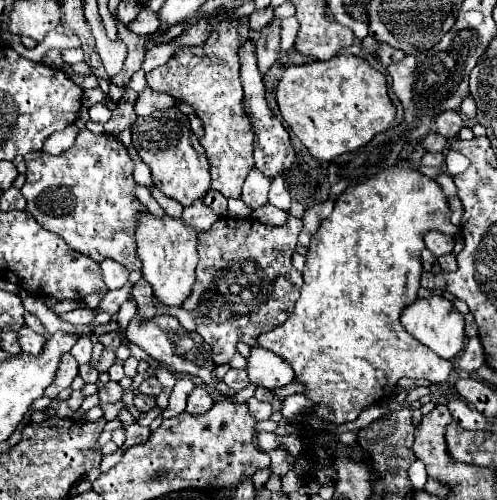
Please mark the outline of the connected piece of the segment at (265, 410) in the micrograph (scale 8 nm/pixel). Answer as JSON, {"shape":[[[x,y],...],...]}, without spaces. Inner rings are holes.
{"shape":[[[249,398],[249,400],[247,400],[247,406],[249,406],[249,412],[251,412],[257,420],[269,420],[269,416],[273,414],[271,404],[259,402],[257,398]]]}

